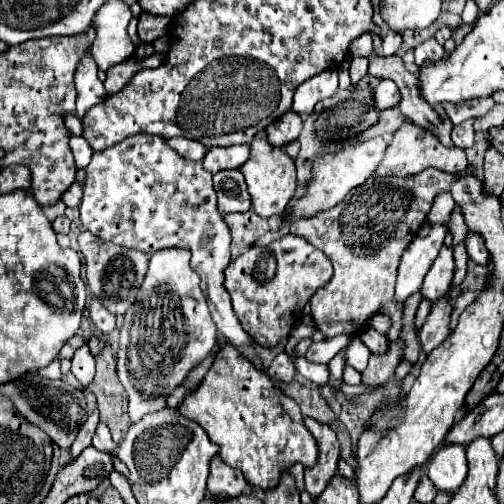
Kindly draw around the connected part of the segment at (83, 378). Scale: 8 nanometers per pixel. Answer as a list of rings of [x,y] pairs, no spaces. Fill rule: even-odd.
[[[87,345],[83,349],[77,349],[73,355],[73,365],[71,365],[71,373],[75,375],[75,379],[81,383],[81,387],[85,389],[95,375],[95,359],[91,357]]]

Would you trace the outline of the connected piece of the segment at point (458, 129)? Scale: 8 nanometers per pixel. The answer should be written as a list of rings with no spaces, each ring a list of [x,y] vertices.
[[[467,119],[461,125],[455,125],[451,133],[451,141],[455,147],[461,147],[461,149],[473,147],[473,119]]]

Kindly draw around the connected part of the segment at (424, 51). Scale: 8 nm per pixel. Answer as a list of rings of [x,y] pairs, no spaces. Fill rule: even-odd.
[[[429,39],[425,43],[421,43],[419,47],[415,47],[415,63],[421,67],[425,61],[441,61],[445,55],[443,47],[435,41],[435,39]]]

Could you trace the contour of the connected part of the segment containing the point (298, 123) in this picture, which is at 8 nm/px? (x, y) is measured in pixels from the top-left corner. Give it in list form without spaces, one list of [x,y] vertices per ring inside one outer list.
[[[289,111],[285,115],[281,115],[275,123],[271,123],[265,131],[267,131],[267,141],[273,145],[273,147],[285,147],[289,143],[293,143],[299,133],[301,133],[301,127],[303,127],[303,121],[297,113]]]

